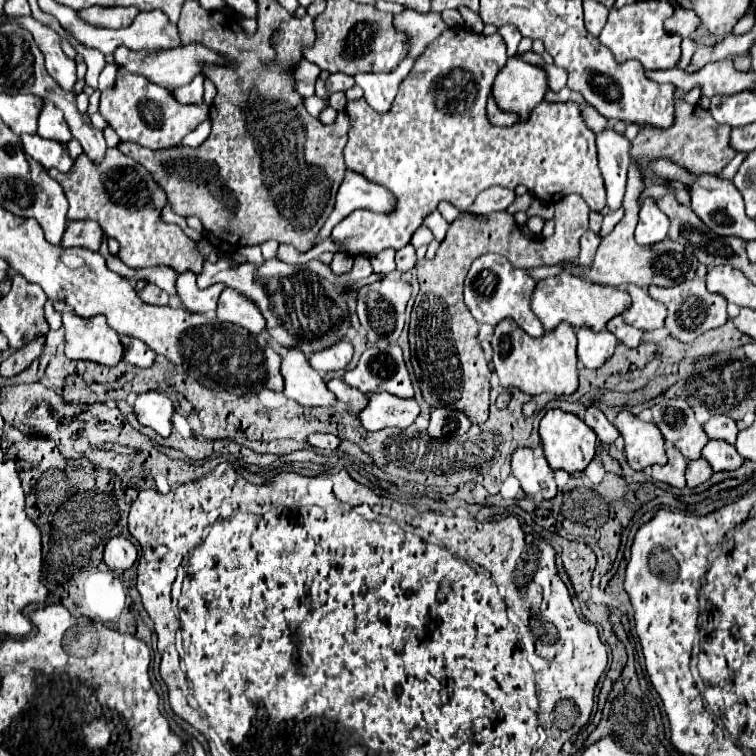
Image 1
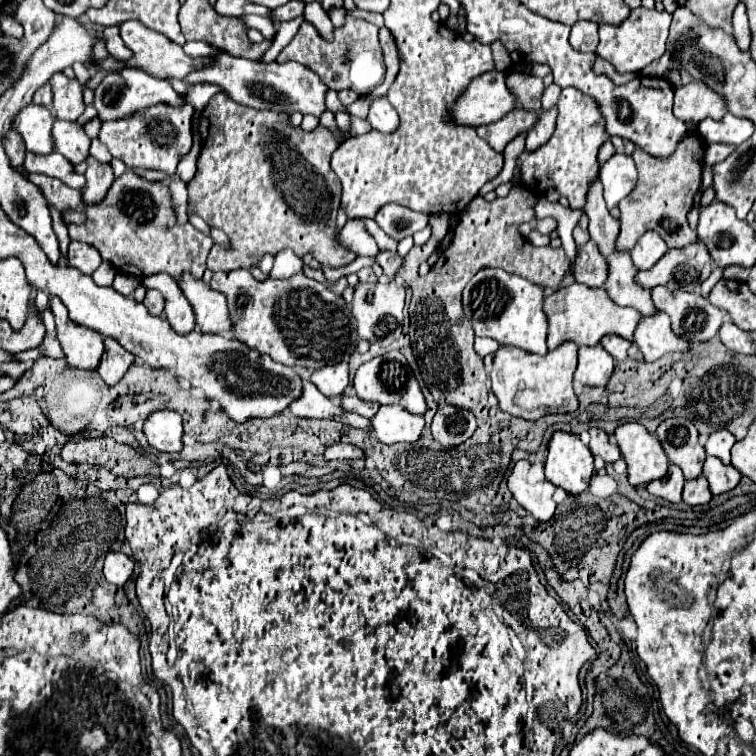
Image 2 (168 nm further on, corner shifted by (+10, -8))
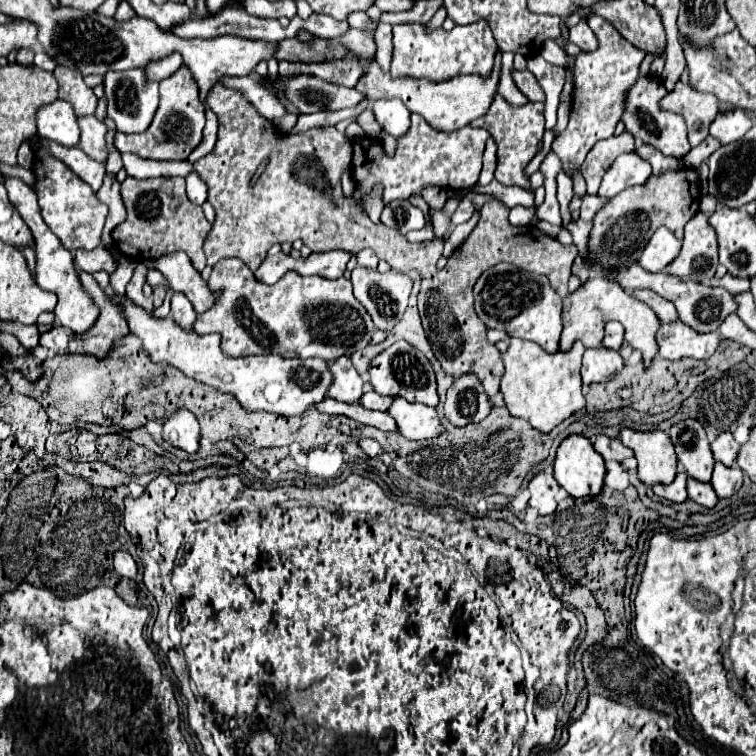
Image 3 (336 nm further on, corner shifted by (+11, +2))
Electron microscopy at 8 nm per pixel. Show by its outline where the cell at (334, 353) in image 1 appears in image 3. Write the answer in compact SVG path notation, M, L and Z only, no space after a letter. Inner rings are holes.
M341 356L339 360L329 364L331 374L335 376L329 396L339 400L339 402L347 402L347 404L357 404L363 396L363 378L359 376L359 372L355 370L355 366L351 364L349 356Z

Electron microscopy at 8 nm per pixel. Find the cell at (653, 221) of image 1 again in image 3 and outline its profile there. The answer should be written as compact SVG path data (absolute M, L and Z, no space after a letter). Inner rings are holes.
M659 228L643 250L639 264L649 272L665 272L665 268L677 258L679 250L681 242L667 228Z

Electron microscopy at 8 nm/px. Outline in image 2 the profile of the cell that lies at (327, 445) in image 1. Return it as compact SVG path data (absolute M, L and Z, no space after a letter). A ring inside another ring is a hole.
M332 444L324 450L324 460L338 460L338 458L360 458L362 450L352 444Z

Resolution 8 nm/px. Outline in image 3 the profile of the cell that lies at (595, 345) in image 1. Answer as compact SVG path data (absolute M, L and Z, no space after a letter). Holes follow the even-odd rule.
M605 346L595 348L595 350L593 350L593 348L591 348L591 350L585 350L583 368L581 368L583 384L607 382L607 380L611 380L611 376L615 376L621 368L623 368L623 358L619 356L619 352L609 350L609 348L605 348Z

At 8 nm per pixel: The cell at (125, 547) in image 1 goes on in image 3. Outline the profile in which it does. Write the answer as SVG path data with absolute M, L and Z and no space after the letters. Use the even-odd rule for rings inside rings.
M125 550L115 552L113 564L115 564L115 572L117 572L119 576L125 576L125 578L135 578L135 576L137 576L137 564L135 564L135 560L131 558L129 552L125 552Z

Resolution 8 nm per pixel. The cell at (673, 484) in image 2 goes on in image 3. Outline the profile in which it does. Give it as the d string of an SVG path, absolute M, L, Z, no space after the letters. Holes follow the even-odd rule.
M679 472L673 484L655 484L655 486L653 486L653 492L655 492L659 498L665 498L665 500L669 500L669 502L681 504L681 502L687 500L685 480L687 480L687 474L685 474L685 472Z

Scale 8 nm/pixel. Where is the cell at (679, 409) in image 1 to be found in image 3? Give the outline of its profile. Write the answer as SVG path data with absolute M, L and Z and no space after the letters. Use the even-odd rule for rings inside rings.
M685 420L669 430L675 452L687 474L699 482L711 482L715 458L703 426L697 420Z

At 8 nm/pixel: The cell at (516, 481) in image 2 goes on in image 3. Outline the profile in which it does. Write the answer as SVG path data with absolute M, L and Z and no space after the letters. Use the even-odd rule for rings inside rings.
M549 468L539 472L529 482L527 488L531 492L529 506L535 508L541 516L553 514L557 510L557 502L559 502L559 496L561 496L561 486L557 484L557 480L553 478L553 472Z

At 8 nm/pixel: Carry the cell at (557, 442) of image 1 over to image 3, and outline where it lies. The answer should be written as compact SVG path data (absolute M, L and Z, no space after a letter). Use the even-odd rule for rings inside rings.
M571 434L559 444L555 456L555 480L569 496L583 498L601 494L605 472L603 458L585 436Z

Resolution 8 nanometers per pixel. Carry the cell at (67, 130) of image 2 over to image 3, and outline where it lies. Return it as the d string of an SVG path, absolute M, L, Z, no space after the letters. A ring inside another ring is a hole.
M83 116L83 118L79 118L79 126L81 126L79 148L83 148L83 152L87 152L93 160L105 162L107 160L107 140L105 140L107 126L105 126L105 122L95 116Z

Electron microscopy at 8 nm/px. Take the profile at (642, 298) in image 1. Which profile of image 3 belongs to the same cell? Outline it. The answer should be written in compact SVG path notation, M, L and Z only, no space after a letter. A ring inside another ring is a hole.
M683 322L675 324L661 324L657 332L659 342L659 356L665 360L681 360L681 358L695 358L707 360L719 348L723 338L717 332L699 334Z

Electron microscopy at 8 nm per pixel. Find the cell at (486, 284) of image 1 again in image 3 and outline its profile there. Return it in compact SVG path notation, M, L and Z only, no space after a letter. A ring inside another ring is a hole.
M497 264L483 272L473 288L473 296L475 310L487 328L505 330L513 338L541 344L547 352L559 352L559 338L563 332L563 298L549 286L545 276L523 272L511 264Z

